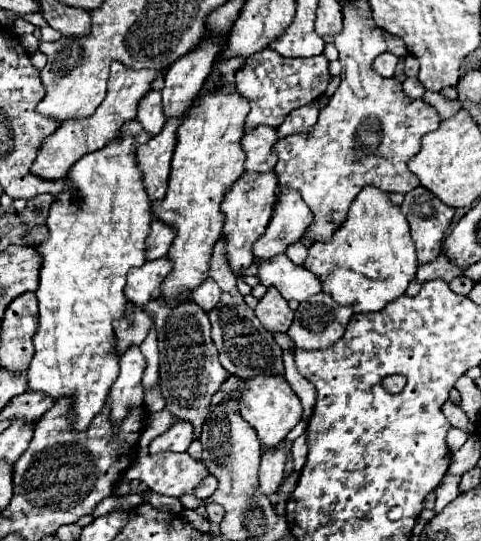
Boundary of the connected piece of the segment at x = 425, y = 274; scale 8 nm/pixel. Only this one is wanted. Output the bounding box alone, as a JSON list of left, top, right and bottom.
[414,255,462,285]

